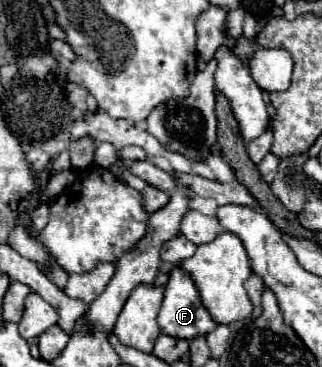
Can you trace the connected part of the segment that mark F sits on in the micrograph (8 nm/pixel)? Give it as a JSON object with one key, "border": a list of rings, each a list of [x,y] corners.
{"border":[[[172,268],[168,272],[168,282],[164,286],[164,300],[158,314],[158,324],[164,334],[174,336],[174,338],[186,338],[186,340],[196,338],[196,336],[206,336],[216,326],[216,322],[212,320],[212,316],[208,314],[206,306],[200,300],[200,294],[196,290],[192,276],[184,272],[182,268]]]}

